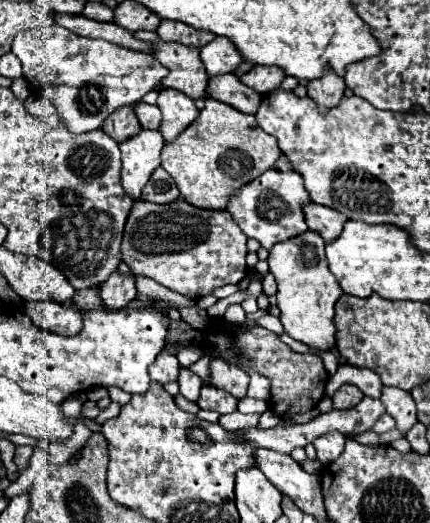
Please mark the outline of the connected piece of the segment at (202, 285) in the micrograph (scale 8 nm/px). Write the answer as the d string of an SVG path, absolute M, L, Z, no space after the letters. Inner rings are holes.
M184 199L170 205L136 201L124 229L122 261L134 275L150 277L176 293L200 299L222 285L240 283L248 275L246 241L248 237L226 209L198 209Z

